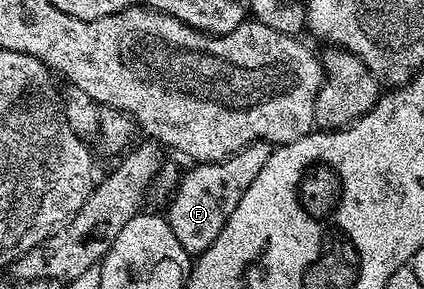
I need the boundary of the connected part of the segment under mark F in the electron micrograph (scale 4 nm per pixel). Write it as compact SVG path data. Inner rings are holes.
M256 141L221 161L193 164L192 170L181 176L178 188L171 194L172 206L166 212L166 220L170 231L174 231L178 243L182 243L189 255L204 253L212 246L214 239L218 239L230 215L234 215L234 207L238 207L242 195L246 195L246 187L250 187L258 171L266 167L266 159L270 159L272 150L273 146L267 141Z

